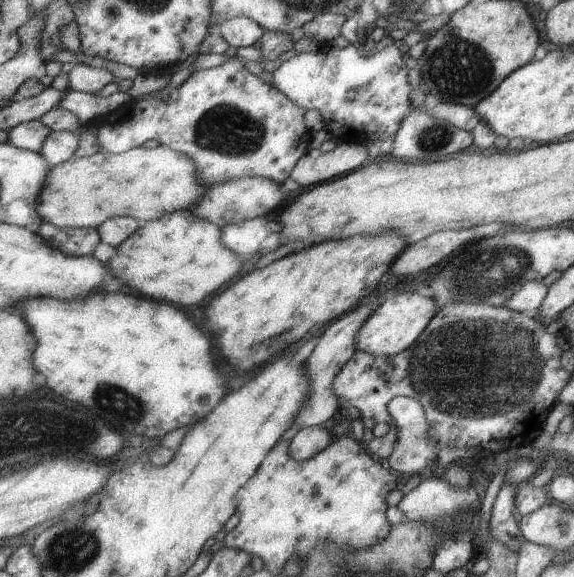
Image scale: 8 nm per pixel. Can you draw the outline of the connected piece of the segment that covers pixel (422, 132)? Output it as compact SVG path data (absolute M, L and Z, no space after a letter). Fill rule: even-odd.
M418 107L411 109L411 113L403 119L395 135L391 154L396 160L401 159L407 162L438 162L453 153L465 151L471 144L473 144L473 135L470 130L459 129L444 119L429 115L427 108Z

